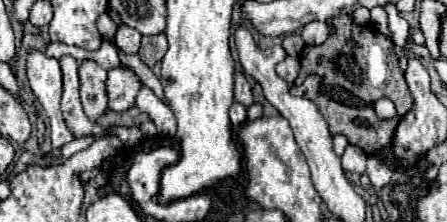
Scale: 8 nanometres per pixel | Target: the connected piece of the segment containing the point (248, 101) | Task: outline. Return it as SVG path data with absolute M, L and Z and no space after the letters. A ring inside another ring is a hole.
M241 72L235 74L235 102L243 104L243 106L251 106L253 104L251 86L247 86L247 78Z

